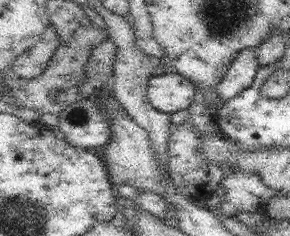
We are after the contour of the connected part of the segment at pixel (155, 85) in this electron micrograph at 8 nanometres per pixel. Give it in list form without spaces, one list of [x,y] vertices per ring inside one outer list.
[[[179,72],[155,74],[150,80],[149,94],[153,104],[163,112],[175,114],[187,110],[195,102],[196,83]]]

